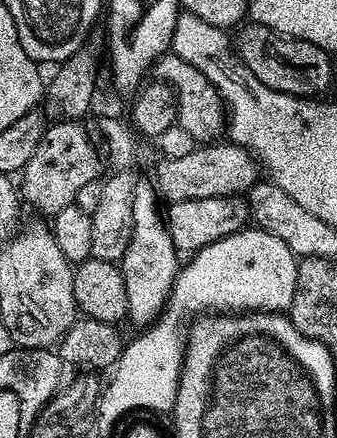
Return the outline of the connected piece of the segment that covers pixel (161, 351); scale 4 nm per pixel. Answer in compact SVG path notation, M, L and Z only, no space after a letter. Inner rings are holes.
M246 228L223 240L215 240L215 244L207 244L190 258L193 259L186 266L184 263L178 269L169 301L156 322L144 327L143 332L138 333L141 335L123 350L127 356L139 356L143 360L153 358L150 370L139 368L135 372L123 372L123 377L146 378L149 374L155 380L145 382L147 389L143 391L143 401L150 408L161 405L165 412L173 409L177 381L181 379L187 323L200 315L204 306L214 306L212 309L217 312L285 312L292 306L295 296L299 259L279 236L264 228Z

